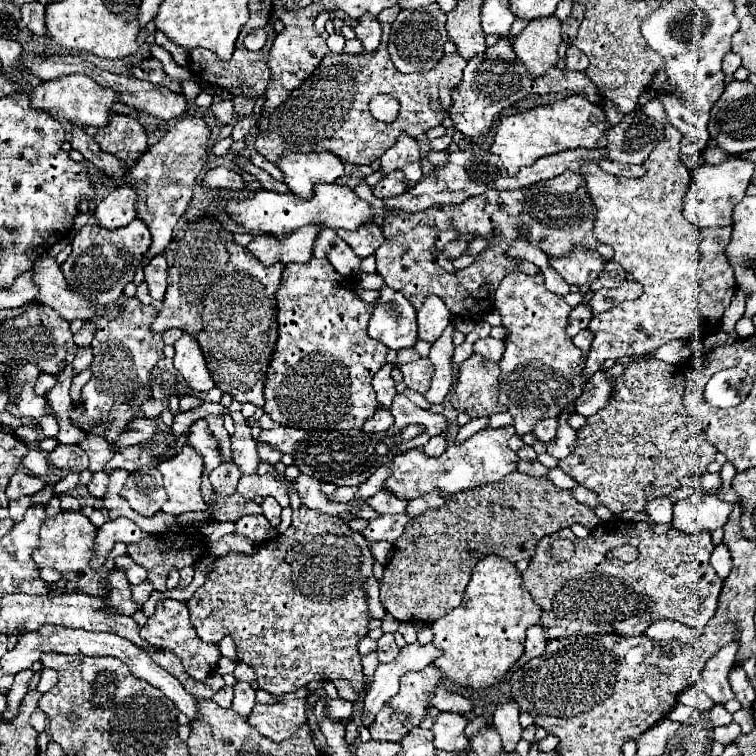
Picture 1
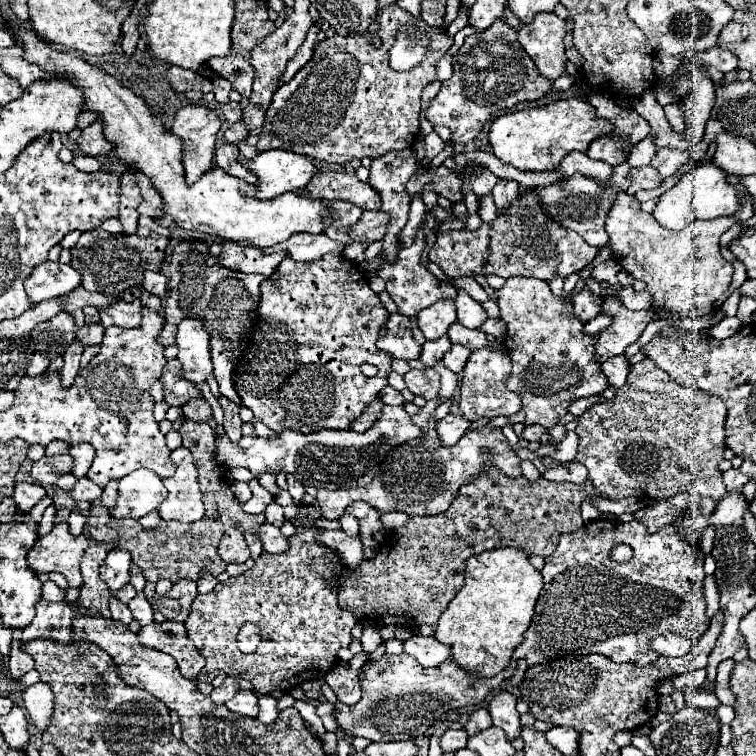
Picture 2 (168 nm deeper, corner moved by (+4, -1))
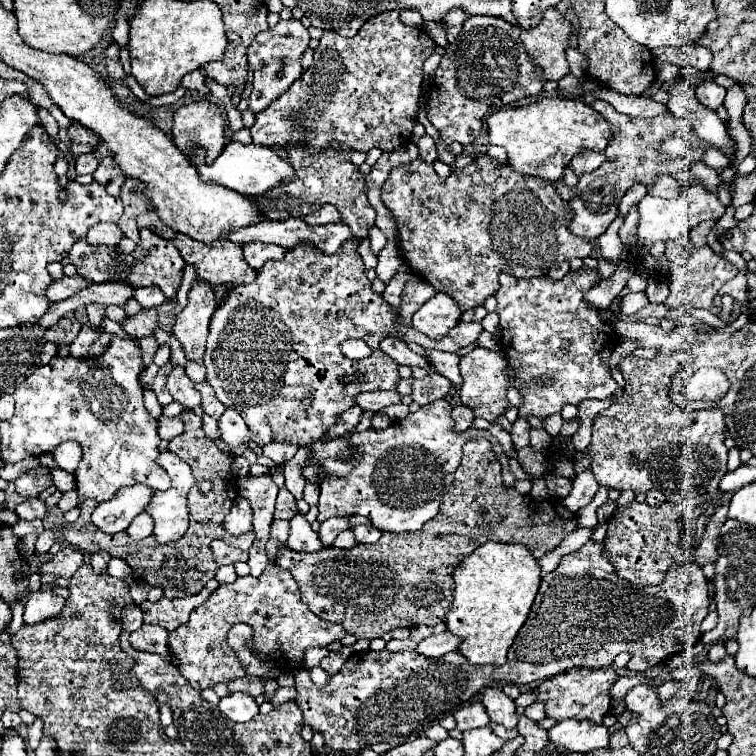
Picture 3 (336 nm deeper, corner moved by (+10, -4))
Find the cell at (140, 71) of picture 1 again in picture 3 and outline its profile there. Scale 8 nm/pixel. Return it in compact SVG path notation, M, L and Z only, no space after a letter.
M194 70L190 74L186 74L182 78L182 86L188 88L188 90L196 90L196 92L202 92L202 94L210 94L210 88L206 86L206 78L200 70Z

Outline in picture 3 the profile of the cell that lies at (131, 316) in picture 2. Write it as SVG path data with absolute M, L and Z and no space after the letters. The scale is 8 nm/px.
M150 308L150 310L142 310L140 314L128 318L122 328L134 336L134 338L144 338L144 336L154 336L154 330L160 326L158 322L158 310Z

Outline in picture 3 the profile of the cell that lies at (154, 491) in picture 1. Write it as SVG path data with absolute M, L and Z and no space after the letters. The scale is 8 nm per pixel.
M136 484L132 488L122 488L112 500L98 504L92 512L92 522L106 534L122 532L130 526L130 522L146 510L152 498L152 490L144 484Z

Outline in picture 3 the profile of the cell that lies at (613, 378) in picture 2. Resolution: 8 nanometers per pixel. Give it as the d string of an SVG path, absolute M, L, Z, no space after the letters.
M622 340L616 348L614 348L614 352L612 352L612 356L610 356L610 368L614 368L614 366L620 366L620 362L626 358L626 356L630 356L634 350L638 348L638 344L632 344L632 340Z

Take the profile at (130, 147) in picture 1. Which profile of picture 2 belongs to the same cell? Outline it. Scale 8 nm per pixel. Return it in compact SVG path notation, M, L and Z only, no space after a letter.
M94 121L92 125L88 125L84 131L82 131L82 137L78 139L78 145L80 149L86 153L86 155L94 155L94 157L100 157L100 155L108 155L114 145L110 141L106 141L104 133L102 133L102 121Z

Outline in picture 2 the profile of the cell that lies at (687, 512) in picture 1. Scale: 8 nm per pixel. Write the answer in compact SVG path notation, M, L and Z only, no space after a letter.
M734 491L728 493L726 497L722 497L714 509L714 513L710 513L708 517L708 525L712 527L724 527L724 525L742 525L742 515L746 509L748 501L744 499L742 493Z

